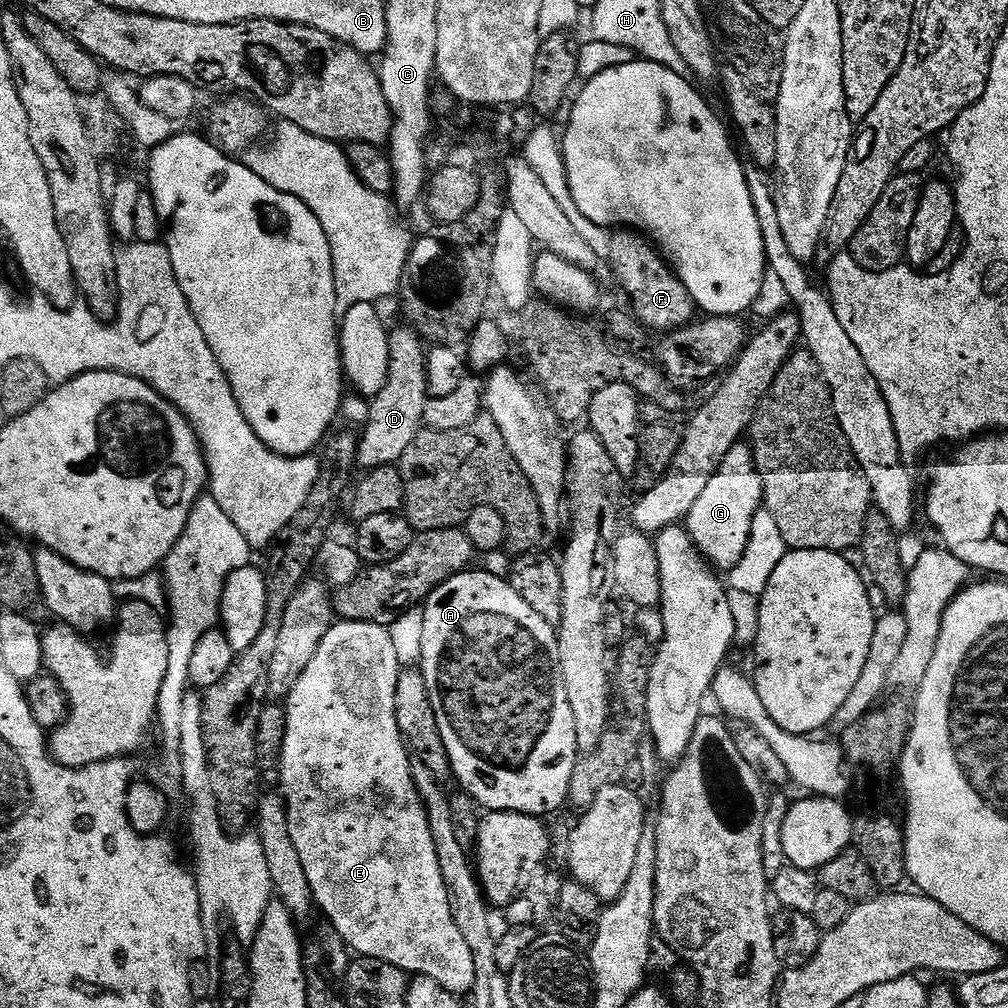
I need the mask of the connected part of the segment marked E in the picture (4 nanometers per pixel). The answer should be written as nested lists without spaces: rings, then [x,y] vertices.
[[[341,619],[333,623],[326,638],[322,638],[318,654],[310,658],[310,666],[306,666],[302,678],[298,678],[294,690],[286,698],[286,734],[279,758],[278,788],[284,797],[284,809],[288,812],[290,838],[294,842],[294,850],[298,850],[298,858],[302,858],[302,870],[306,870],[306,882],[310,882],[315,907],[324,911],[328,919],[325,921],[336,929],[349,949],[357,957],[378,958],[382,962],[390,962],[390,966],[398,966],[403,972],[430,978],[447,992],[468,994],[474,986],[474,954],[470,954],[470,946],[466,946],[466,938],[462,938],[452,917],[446,882],[442,878],[434,838],[430,834],[430,822],[422,798],[414,786],[409,749],[400,734],[394,694],[398,690],[402,663],[396,640],[388,632],[391,631],[382,624]]]

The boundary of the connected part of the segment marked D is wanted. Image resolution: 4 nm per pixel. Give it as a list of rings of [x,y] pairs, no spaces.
[[[392,328],[388,333],[388,373],[382,390],[371,397],[364,433],[359,433],[357,465],[364,470],[399,465],[410,442],[422,431],[424,411],[430,399],[430,356],[425,341],[411,328]]]

